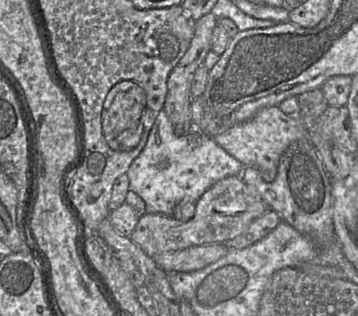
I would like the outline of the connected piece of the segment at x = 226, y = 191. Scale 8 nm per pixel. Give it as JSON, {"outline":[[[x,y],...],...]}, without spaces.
{"outline":[[[229,176],[216,182],[198,199],[195,203],[195,213],[189,221],[182,222],[172,215],[145,213],[138,219],[130,239],[151,258],[157,254],[175,252],[192,246],[225,243],[245,232],[255,219],[269,210],[271,210],[269,205],[260,194],[245,184],[241,176]]]}

